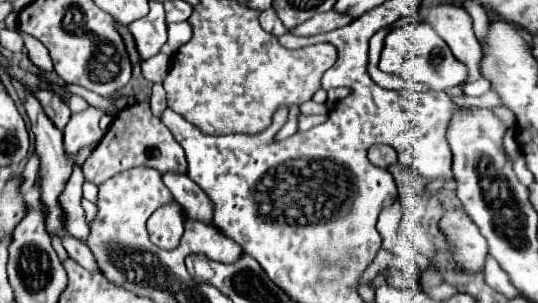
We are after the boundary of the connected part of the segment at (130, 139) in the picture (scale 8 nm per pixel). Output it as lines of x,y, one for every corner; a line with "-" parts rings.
133,103
131,107
123,109
117,113
115,121
111,123
109,131
101,139
101,143
95,147
95,151
85,159
83,163
83,173
85,179
99,185
107,181
109,177
131,169
131,167
153,167
157,171
181,171
185,173
187,163
185,163
185,151
179,147
179,143
173,139
171,131
157,119
149,103

